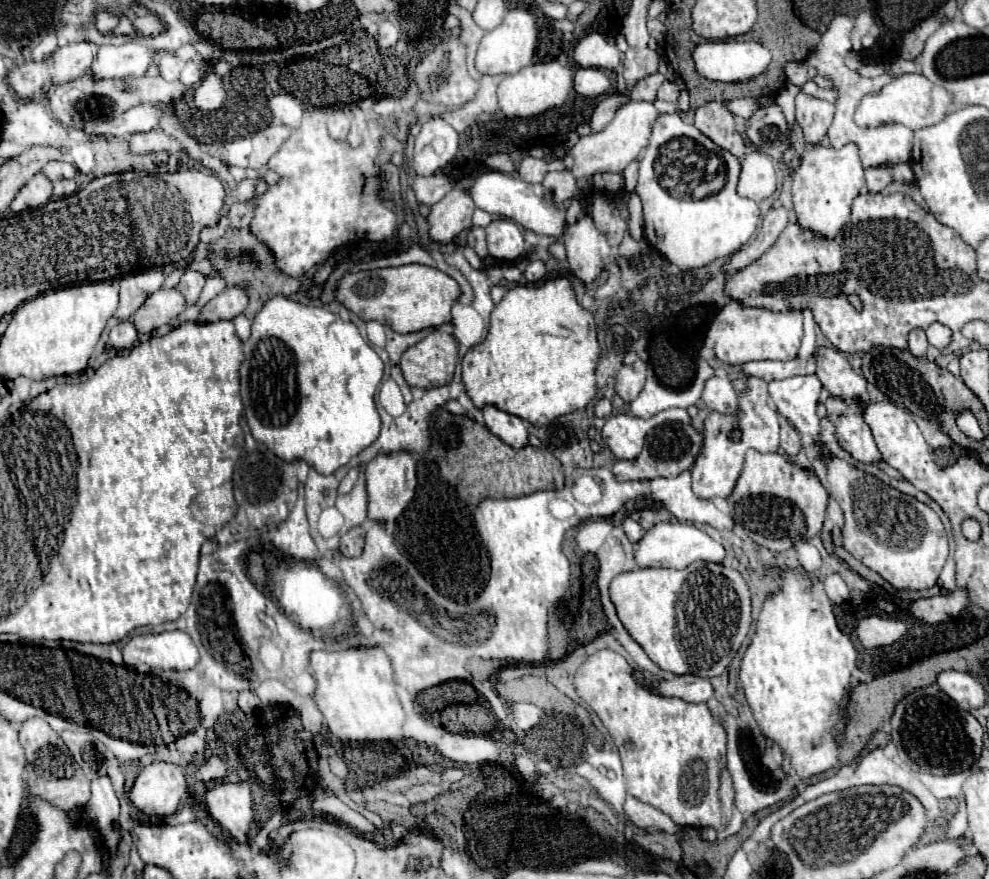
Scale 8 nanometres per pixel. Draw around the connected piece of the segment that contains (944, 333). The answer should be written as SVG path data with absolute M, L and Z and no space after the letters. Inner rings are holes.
M932 323L928 329L926 329L926 335L928 335L928 341L932 347L936 349L944 349L950 345L950 339L952 339L952 331L942 325L942 323Z

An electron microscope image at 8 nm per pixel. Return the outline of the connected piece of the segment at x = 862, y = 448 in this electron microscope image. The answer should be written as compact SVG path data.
M830 395L824 405L828 409L828 419L836 427L836 437L840 447L848 451L856 461L862 461L868 465L880 463L882 455L862 415L864 401L862 399L846 401L846 399Z

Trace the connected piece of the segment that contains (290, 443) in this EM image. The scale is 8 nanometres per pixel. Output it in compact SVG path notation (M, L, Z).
M272 297L256 315L252 335L244 343L244 361L240 365L244 417L248 415L254 439L264 443L274 455L288 461L302 459L320 475L330 475L376 441L380 415L374 405L374 393L382 375L384 365L380 357L362 339L354 323L344 323L324 307Z

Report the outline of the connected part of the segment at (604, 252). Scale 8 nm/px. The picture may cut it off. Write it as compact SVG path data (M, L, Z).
M582 217L562 235L568 253L570 271L584 283L592 283L612 261L612 249L606 235L600 233L592 217Z

